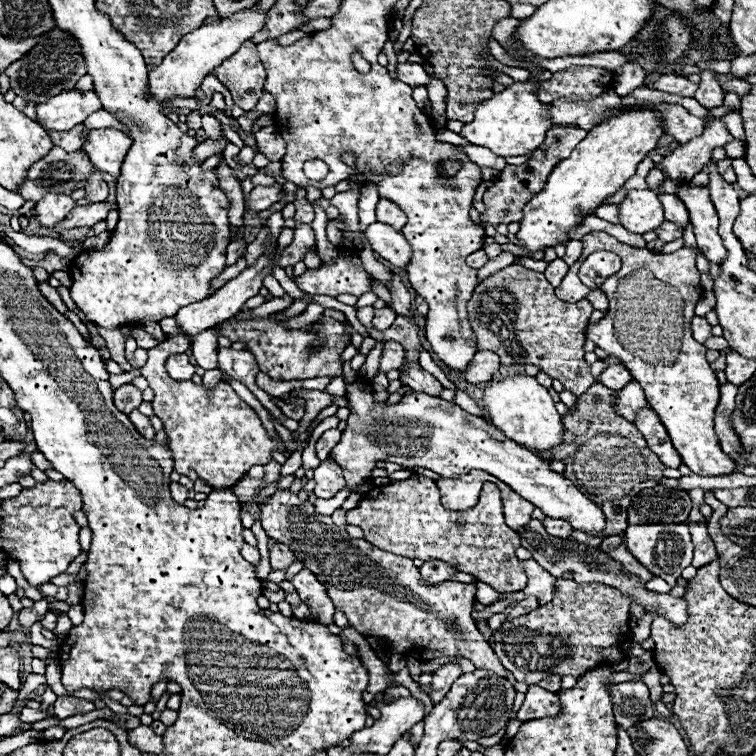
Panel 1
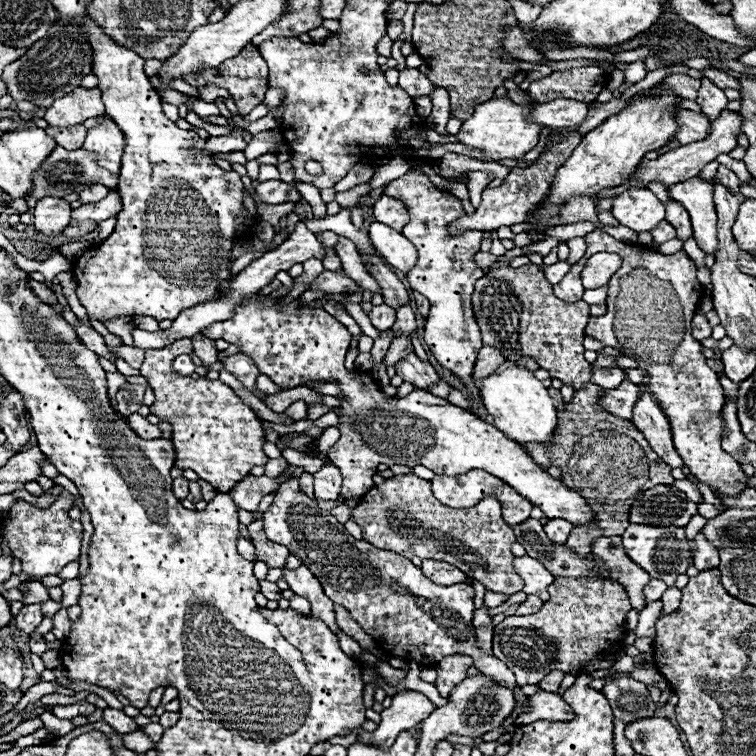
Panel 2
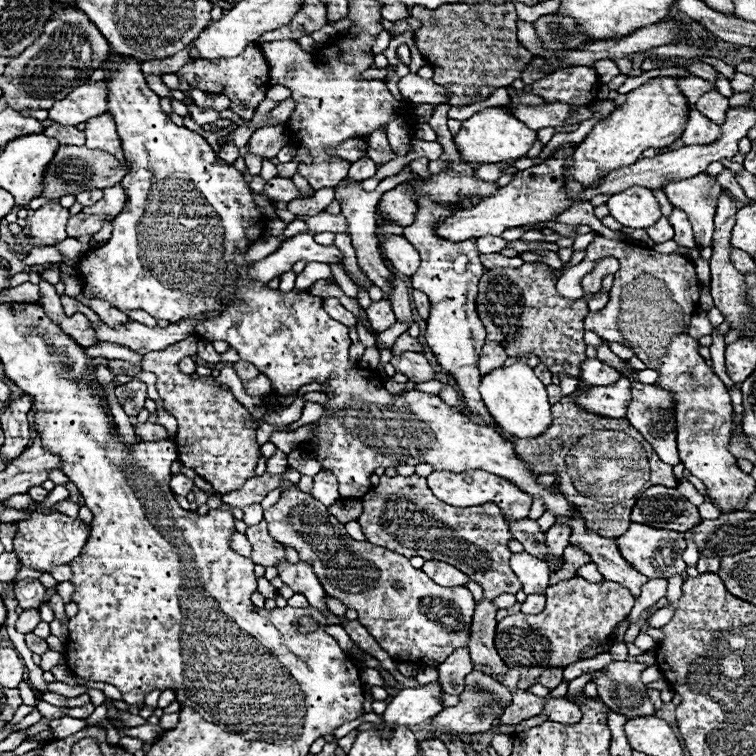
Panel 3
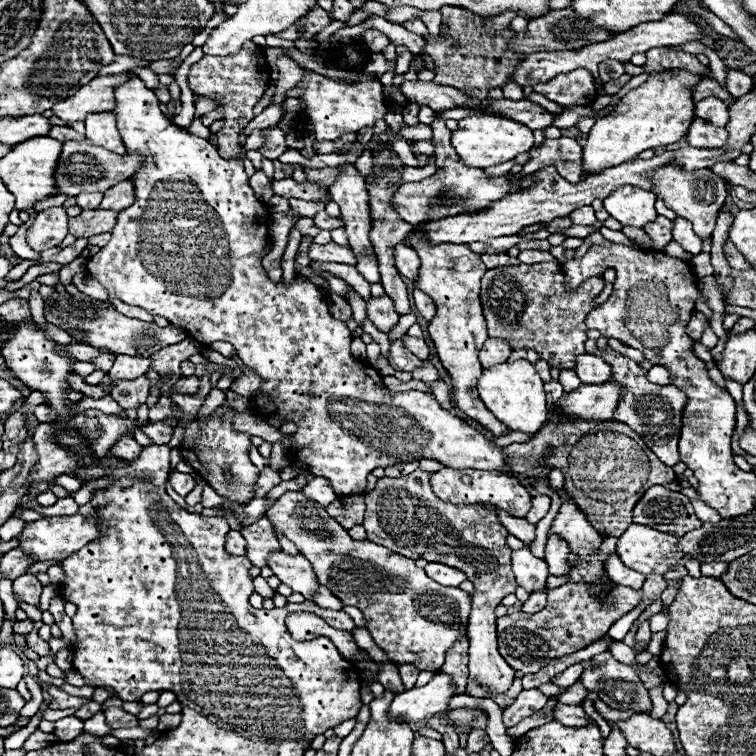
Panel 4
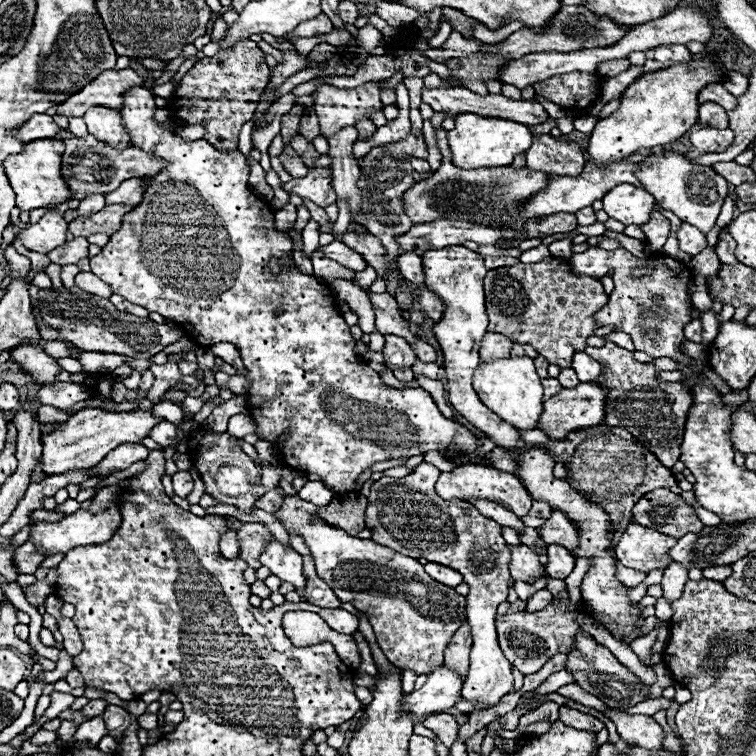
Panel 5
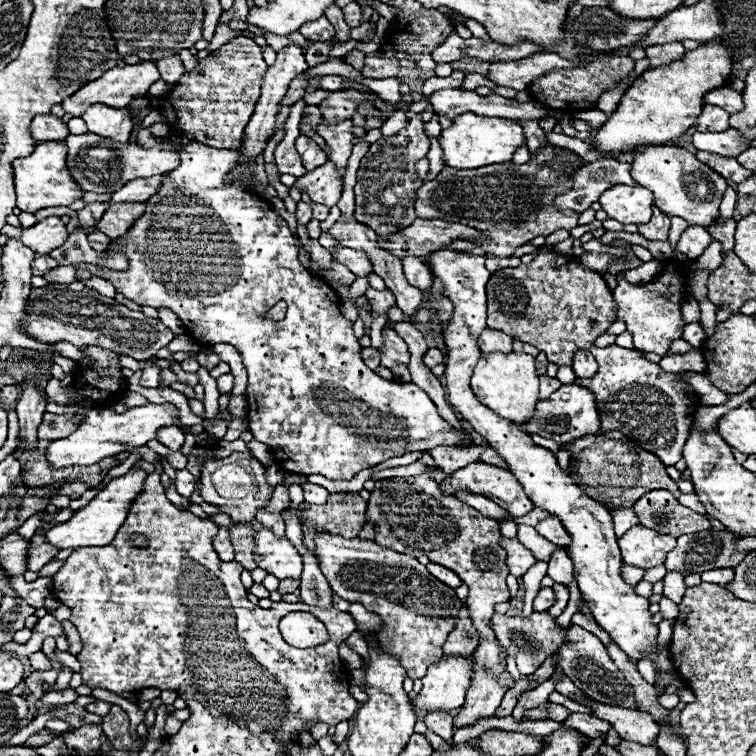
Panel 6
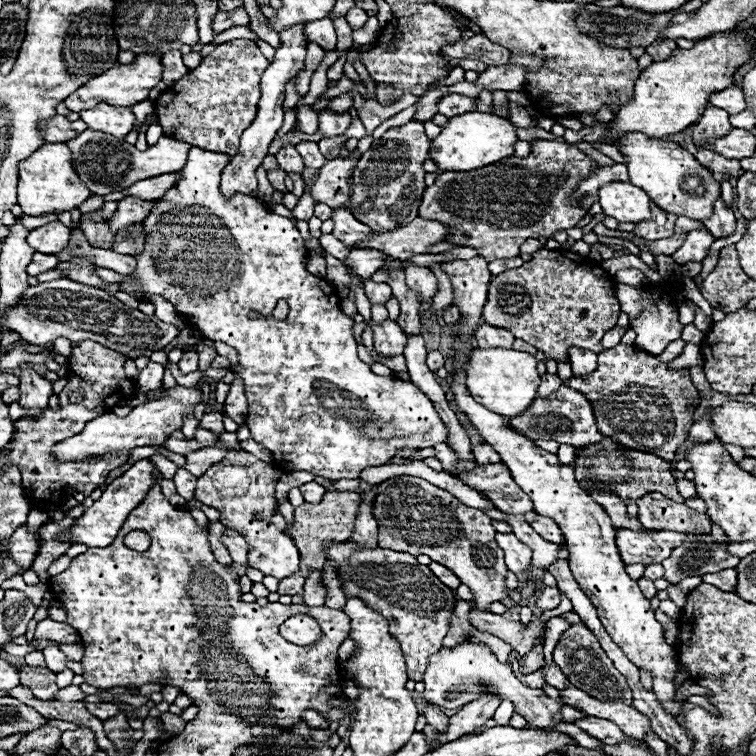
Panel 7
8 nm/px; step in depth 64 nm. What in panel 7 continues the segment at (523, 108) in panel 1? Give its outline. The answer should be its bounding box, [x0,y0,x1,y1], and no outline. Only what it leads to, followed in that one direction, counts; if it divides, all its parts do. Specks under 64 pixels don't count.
[430,112,518,172]

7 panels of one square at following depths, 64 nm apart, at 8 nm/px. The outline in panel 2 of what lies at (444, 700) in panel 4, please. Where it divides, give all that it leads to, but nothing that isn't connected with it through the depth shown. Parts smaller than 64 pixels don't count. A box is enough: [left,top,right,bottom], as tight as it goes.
[358,690,436,750]

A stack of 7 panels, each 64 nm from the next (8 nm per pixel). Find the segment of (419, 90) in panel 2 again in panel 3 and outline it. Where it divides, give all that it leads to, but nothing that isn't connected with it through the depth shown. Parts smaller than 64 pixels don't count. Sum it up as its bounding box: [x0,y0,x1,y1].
[398,74,450,106]

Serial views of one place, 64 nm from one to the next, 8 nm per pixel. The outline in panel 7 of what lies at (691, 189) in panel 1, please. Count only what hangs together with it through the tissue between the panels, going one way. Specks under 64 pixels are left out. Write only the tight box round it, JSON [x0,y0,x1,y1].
[620,136,720,222]

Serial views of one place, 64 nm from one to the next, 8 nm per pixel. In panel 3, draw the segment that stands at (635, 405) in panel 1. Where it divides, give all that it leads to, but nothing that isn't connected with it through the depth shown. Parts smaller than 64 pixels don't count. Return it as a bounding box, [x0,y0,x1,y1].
[578,378,632,418]

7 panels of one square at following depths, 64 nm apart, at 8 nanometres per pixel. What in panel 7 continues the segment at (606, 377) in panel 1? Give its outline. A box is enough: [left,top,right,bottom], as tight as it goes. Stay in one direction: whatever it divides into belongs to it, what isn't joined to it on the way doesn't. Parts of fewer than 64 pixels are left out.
[570,348,596,376]

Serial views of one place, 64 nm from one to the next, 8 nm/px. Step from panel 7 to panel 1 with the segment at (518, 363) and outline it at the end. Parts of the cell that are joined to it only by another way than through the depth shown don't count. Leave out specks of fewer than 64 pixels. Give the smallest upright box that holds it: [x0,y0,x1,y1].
[484,376,564,450]

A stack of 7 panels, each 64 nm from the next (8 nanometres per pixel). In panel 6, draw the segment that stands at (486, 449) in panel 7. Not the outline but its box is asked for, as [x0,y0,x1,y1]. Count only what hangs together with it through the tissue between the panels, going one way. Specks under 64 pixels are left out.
[480,448,508,468]

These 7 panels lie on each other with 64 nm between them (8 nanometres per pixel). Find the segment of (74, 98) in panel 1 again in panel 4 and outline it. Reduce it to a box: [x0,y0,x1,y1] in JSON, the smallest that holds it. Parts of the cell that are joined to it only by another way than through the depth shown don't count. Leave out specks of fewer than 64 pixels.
[52,72,126,124]

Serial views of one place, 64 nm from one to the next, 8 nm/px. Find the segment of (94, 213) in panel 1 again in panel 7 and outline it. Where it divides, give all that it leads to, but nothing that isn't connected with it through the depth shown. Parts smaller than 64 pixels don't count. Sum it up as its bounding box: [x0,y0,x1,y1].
[124,174,178,200]

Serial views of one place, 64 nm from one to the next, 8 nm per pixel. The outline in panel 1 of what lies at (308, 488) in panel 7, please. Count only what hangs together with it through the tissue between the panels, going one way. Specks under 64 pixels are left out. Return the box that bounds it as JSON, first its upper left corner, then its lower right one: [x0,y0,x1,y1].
[314,460,346,500]

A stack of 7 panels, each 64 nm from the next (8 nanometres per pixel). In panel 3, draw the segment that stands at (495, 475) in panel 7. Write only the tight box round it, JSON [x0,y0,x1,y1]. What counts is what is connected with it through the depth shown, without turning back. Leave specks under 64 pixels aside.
[428,470,530,520]

